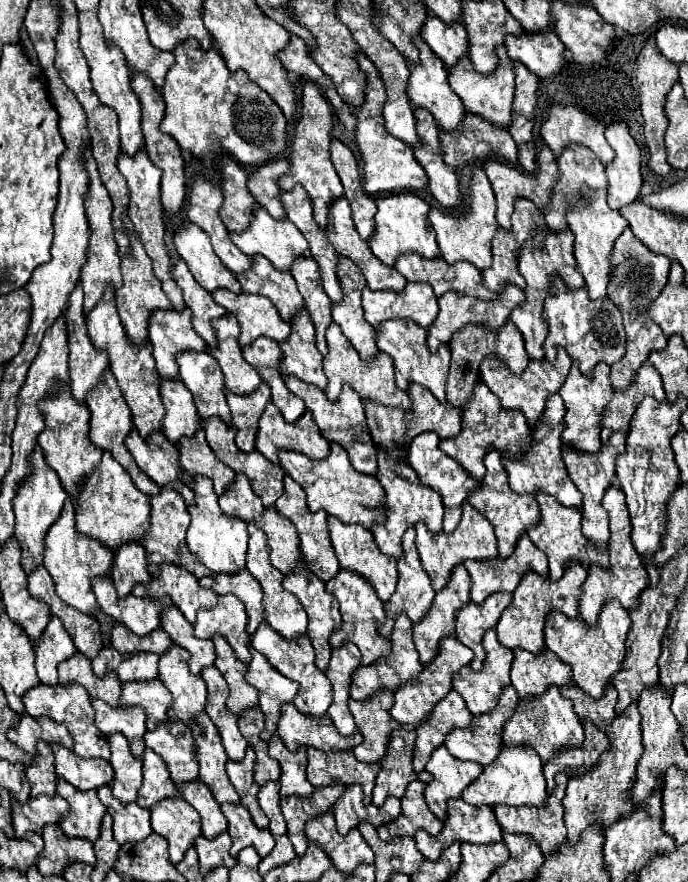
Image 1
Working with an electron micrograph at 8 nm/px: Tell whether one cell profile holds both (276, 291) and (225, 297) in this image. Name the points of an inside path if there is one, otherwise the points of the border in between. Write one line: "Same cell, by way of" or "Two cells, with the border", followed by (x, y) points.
Two cells, with the border (242, 292), (254, 293), (256, 296), (268, 298), (277, 308), (281, 319), (289, 323)

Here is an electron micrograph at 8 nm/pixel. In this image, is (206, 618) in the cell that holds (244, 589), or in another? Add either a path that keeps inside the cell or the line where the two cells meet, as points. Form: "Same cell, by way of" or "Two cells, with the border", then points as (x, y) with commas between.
Two cells, with the border (218, 596), (233, 594), (235, 595), (235, 597), (239, 598), (239, 601), (243, 603), (244, 608), (247, 612), (247, 633), (250, 633), (252, 636)

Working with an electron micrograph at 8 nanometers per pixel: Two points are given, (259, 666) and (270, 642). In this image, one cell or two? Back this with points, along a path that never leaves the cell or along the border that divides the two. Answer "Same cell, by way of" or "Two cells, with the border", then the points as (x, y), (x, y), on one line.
Two cells, with the border (251, 646), (259, 651), (259, 653), (262, 653), (281, 675), (287, 676), (299, 684), (299, 690), (293, 702)

